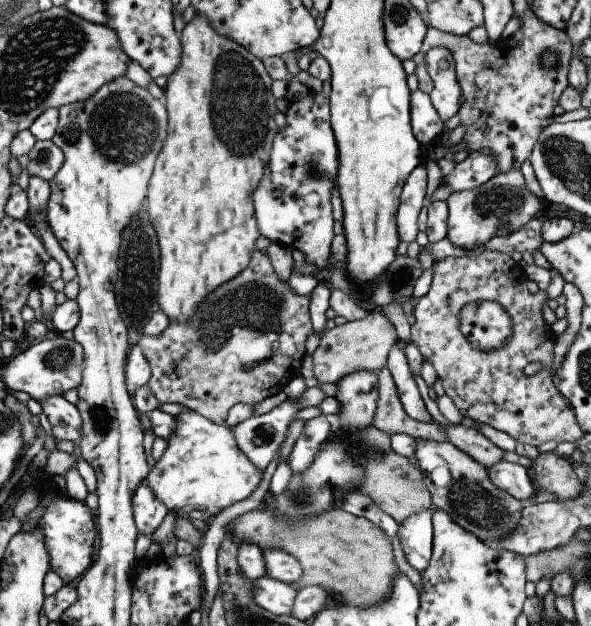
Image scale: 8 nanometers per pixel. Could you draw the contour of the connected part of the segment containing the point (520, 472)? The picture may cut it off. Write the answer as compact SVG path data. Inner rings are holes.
M504 460L488 468L488 474L498 488L509 492L516 500L523 502L524 506L533 504L530 498L539 490L533 482L531 469Z

